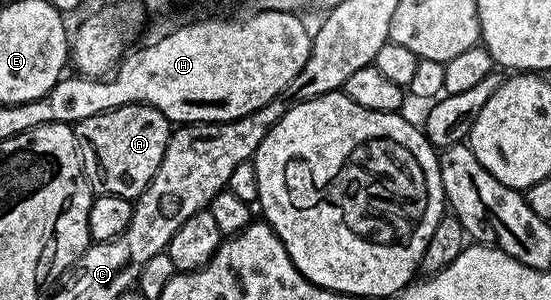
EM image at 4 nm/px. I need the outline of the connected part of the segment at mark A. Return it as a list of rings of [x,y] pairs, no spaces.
[[[128,103],[110,111],[100,111],[95,117],[87,117],[76,124],[75,130],[77,146],[81,152],[81,166],[94,192],[136,200],[147,189],[163,161],[163,153],[169,144],[171,124],[163,112],[147,103]]]

